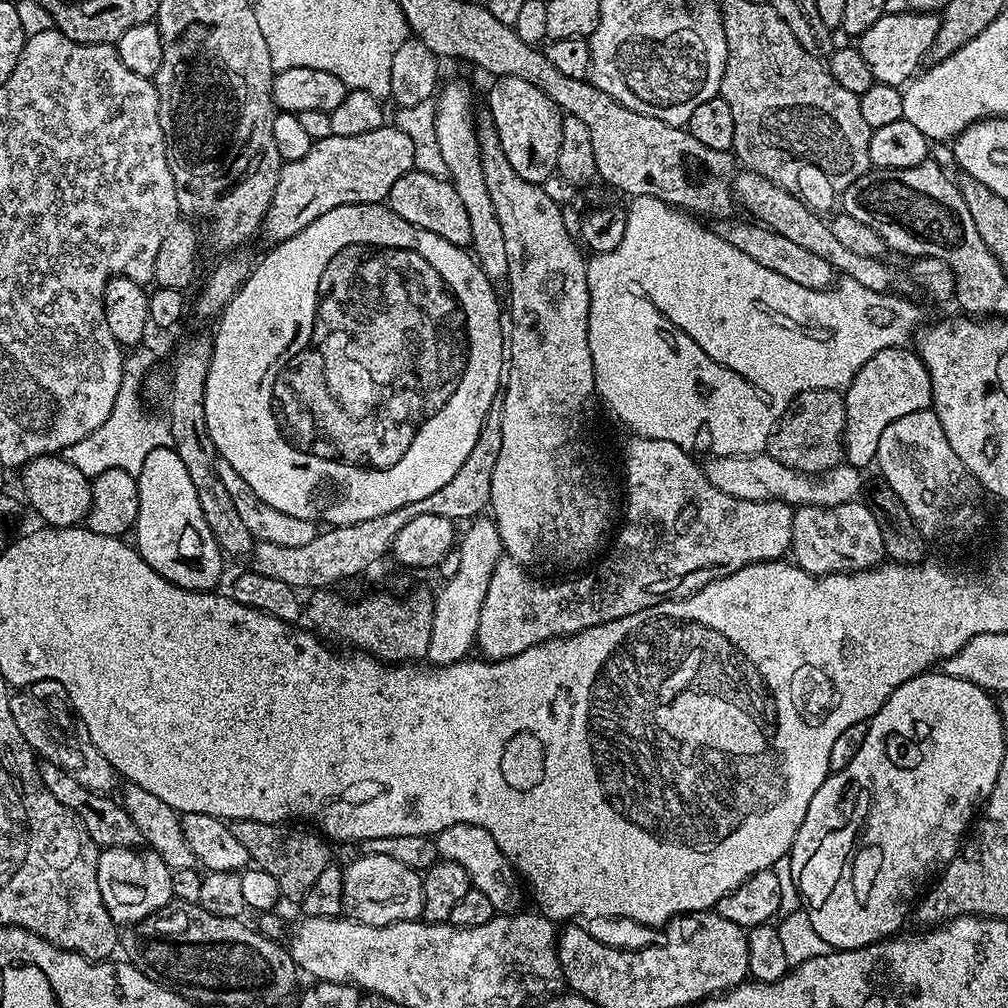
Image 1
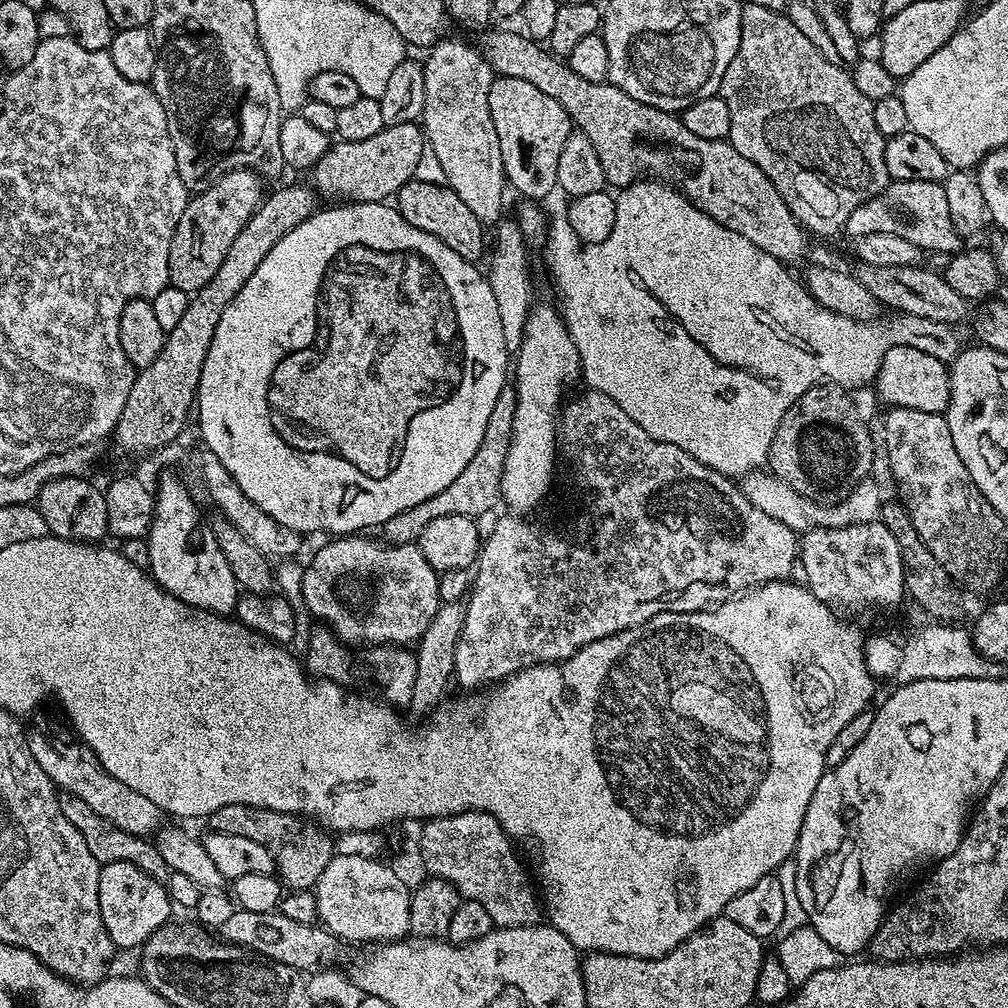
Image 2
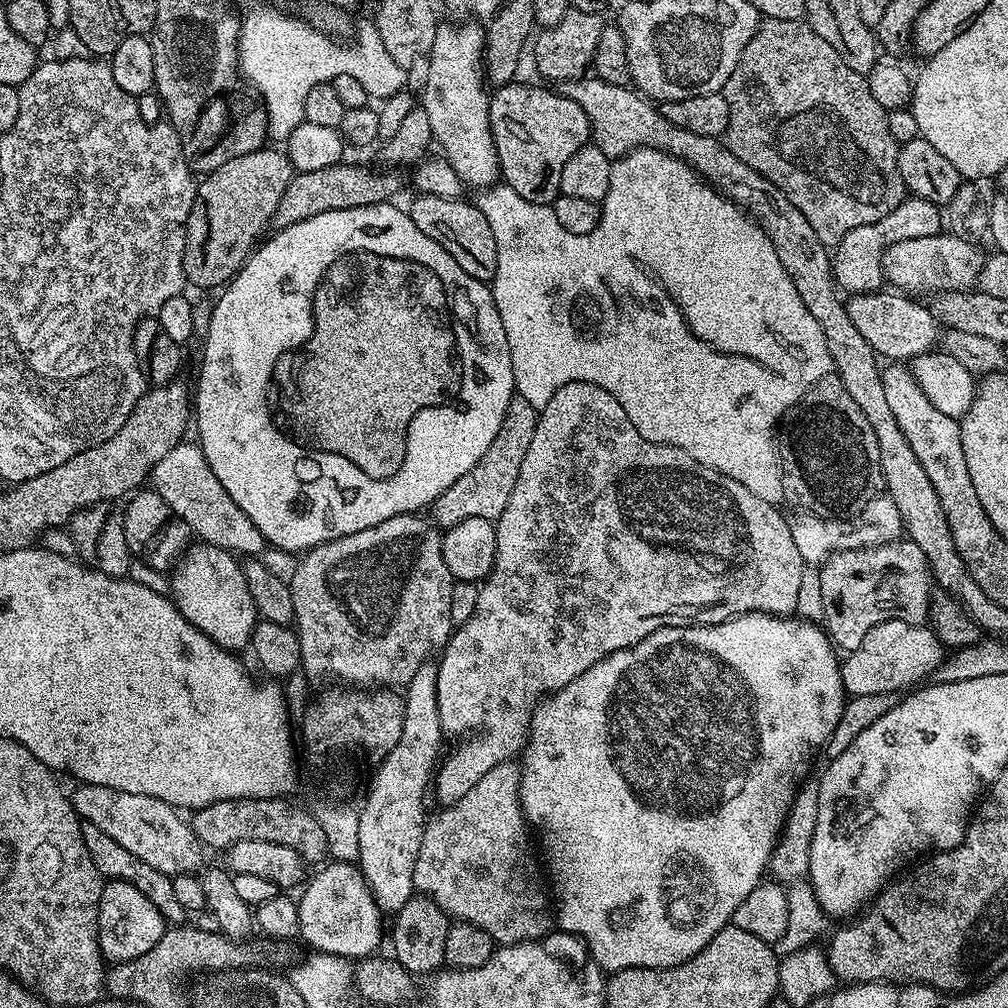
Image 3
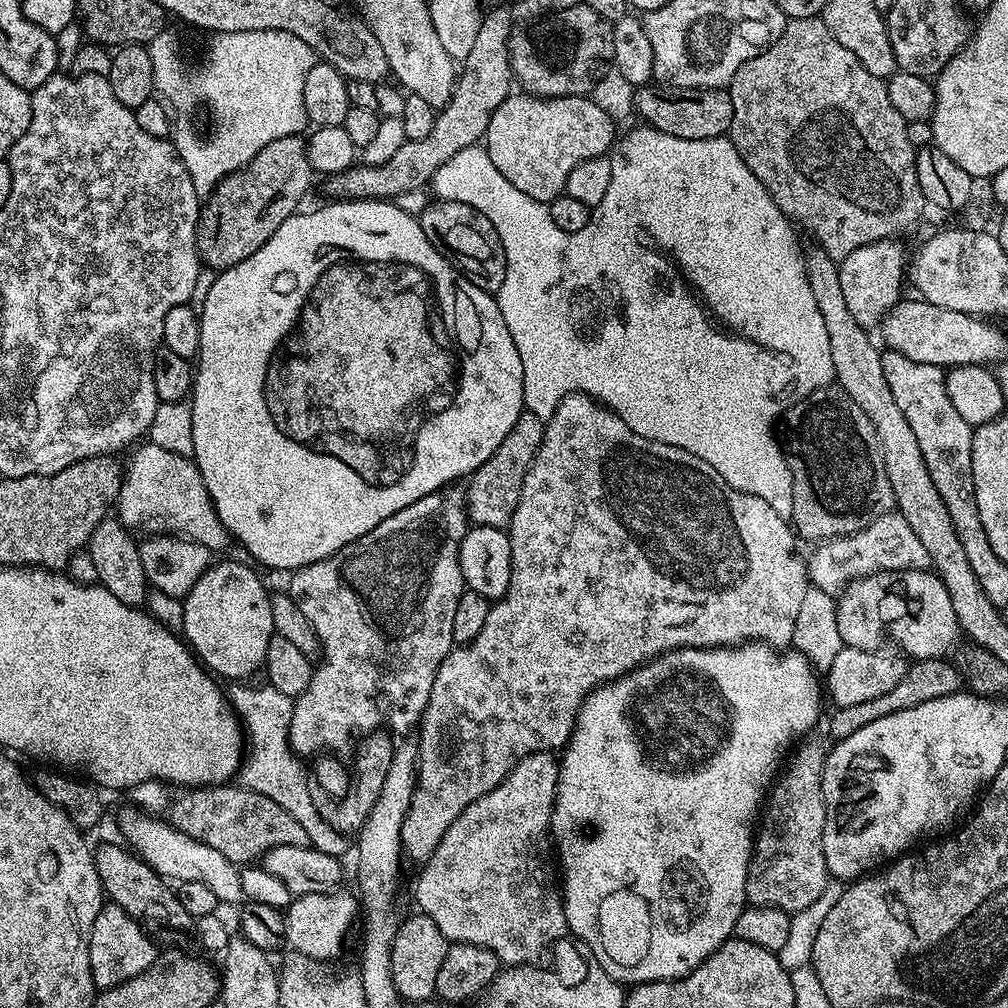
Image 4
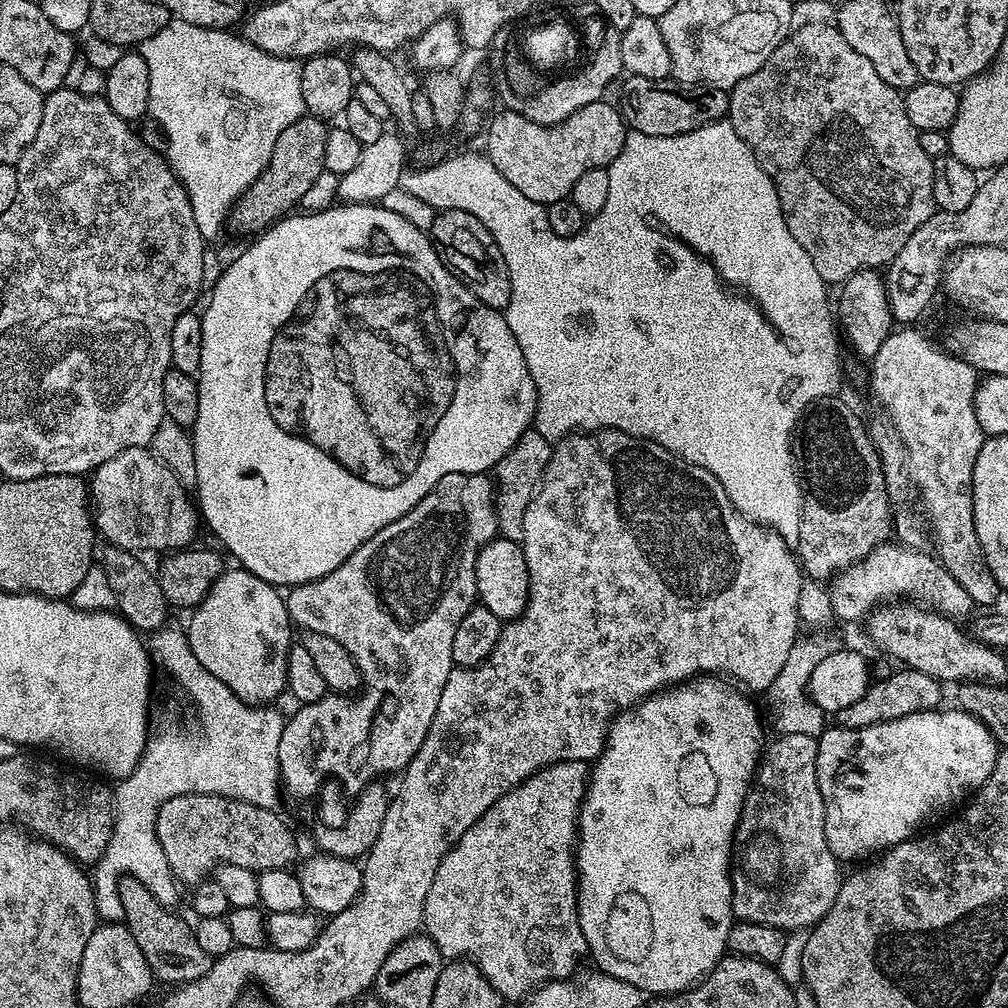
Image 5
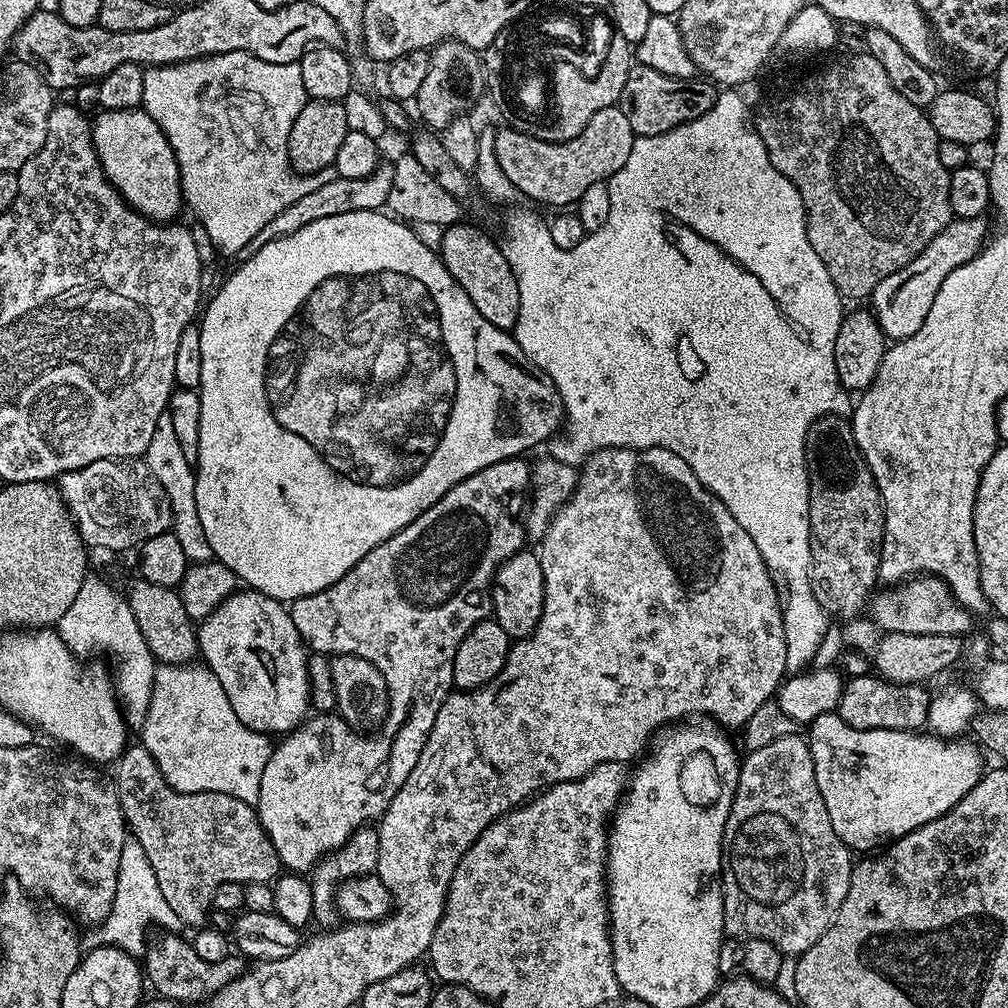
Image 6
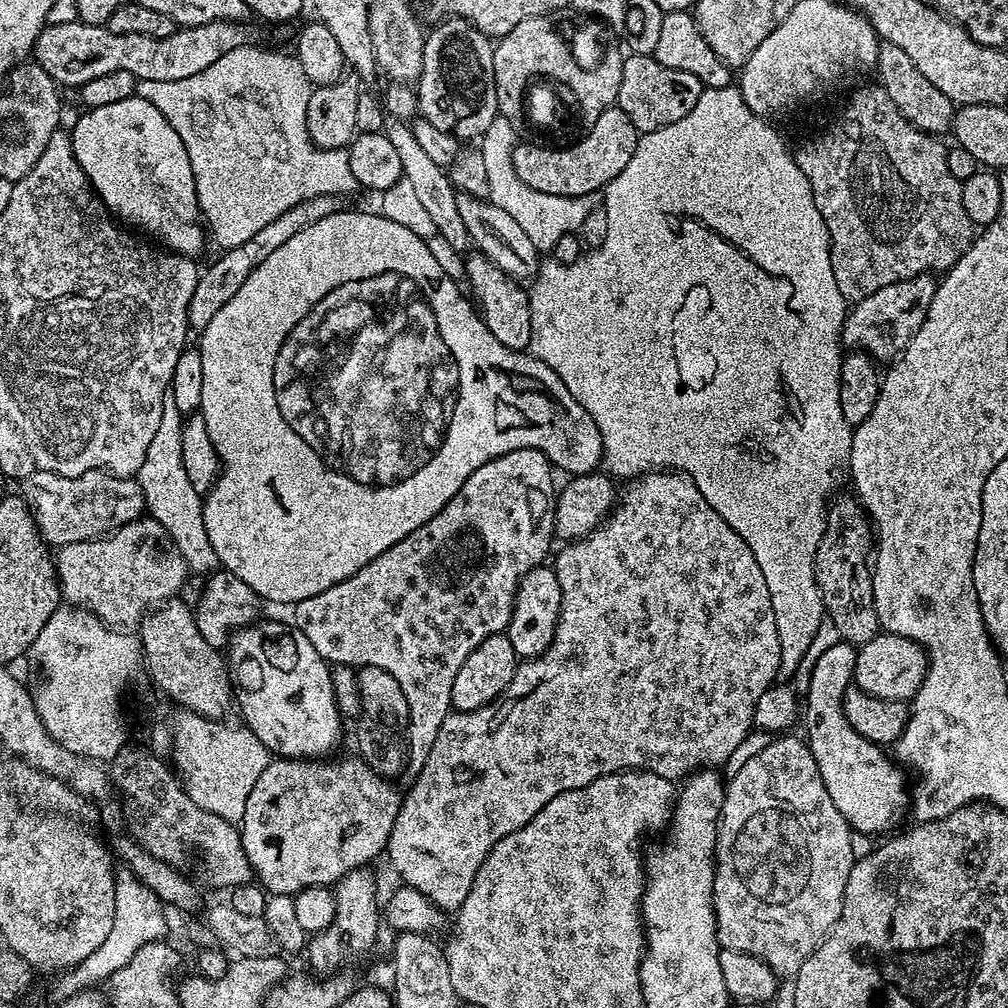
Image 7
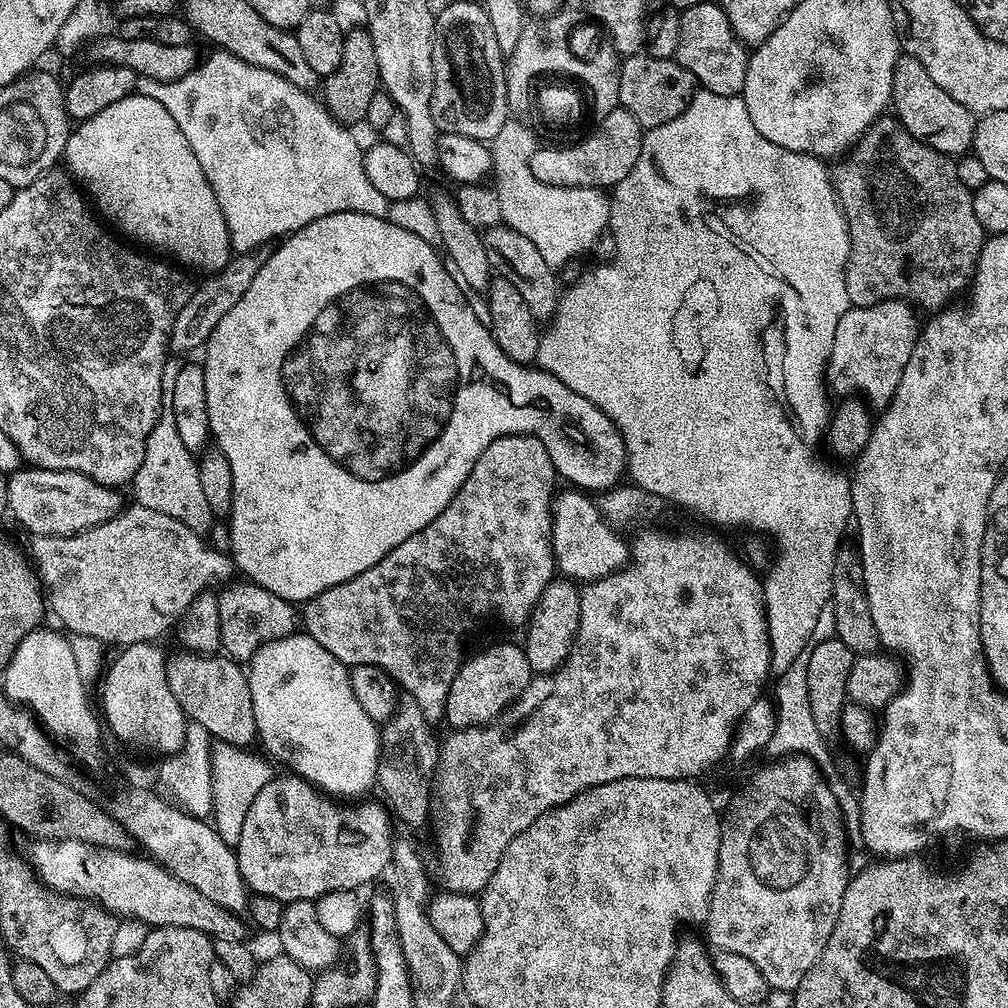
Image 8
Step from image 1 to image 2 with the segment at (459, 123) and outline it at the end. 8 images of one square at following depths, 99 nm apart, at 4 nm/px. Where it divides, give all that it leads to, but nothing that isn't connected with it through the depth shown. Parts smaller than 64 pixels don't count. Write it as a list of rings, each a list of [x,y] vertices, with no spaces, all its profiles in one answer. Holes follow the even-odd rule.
[[[441,38],[427,49],[428,56],[422,60],[425,74],[426,98],[425,108],[422,117],[422,131],[426,137],[427,147],[432,148],[438,156],[439,165],[442,166],[442,174],[444,175],[444,183],[454,190],[454,194],[458,194],[458,198],[462,198],[462,202],[466,202],[468,209],[474,214],[474,218],[478,218],[478,222],[485,226],[495,226],[500,223],[504,212],[504,188],[506,189],[506,177],[504,174],[504,163],[502,162],[502,146],[498,146],[498,130],[494,130],[494,118],[490,118],[490,86],[494,79],[492,67],[486,62],[484,53],[480,51],[475,43],[467,44],[464,40],[448,40],[449,38]]]

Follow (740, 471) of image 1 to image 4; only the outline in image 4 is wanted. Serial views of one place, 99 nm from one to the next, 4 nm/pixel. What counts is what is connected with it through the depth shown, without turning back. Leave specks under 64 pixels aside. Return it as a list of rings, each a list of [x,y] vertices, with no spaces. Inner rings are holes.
[[[893,510],[884,516],[878,517],[870,526],[858,530],[849,536],[835,536],[833,540],[825,540],[817,543],[812,552],[812,557],[807,557],[808,578],[810,584],[821,588],[833,598],[840,593],[851,580],[860,576],[868,576],[871,572],[901,572],[907,568],[932,568],[930,554],[922,542],[918,542],[918,534],[910,530],[906,518],[902,518],[899,512]]]

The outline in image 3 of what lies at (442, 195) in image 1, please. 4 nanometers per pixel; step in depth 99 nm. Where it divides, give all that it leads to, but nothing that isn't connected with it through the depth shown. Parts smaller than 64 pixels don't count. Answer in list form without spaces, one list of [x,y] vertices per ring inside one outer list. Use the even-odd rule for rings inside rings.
[[[419,193],[417,200],[410,207],[410,215],[414,226],[426,234],[426,238],[434,238],[466,274],[475,280],[491,281],[496,272],[498,250],[494,242],[494,233],[490,230],[490,222],[486,222],[486,214],[477,208],[475,203],[464,201],[464,198],[452,199],[438,197],[437,194]]]

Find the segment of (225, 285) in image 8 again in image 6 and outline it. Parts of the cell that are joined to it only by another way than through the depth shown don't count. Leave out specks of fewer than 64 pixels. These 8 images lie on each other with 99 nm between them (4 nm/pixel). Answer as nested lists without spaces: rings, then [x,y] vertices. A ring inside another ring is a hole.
[[[382,162],[373,174],[367,175],[366,178],[342,179],[337,177],[330,183],[324,183],[313,193],[298,198],[297,202],[292,203],[281,214],[276,215],[265,226],[262,226],[258,234],[245,246],[243,253],[248,256],[252,255],[262,248],[269,247],[279,237],[293,233],[294,230],[309,225],[310,222],[318,221],[319,218],[333,217],[337,214],[379,211],[387,205],[393,180],[392,164]]]

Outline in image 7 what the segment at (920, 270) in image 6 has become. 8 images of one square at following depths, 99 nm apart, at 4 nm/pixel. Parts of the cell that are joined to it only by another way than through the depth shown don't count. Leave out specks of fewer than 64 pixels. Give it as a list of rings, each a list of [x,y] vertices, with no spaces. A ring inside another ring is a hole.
[[[925,274],[882,286],[882,290],[874,290],[874,294],[864,300],[855,301],[851,305],[852,313],[844,320],[843,343],[848,343],[849,349],[868,353],[877,362],[895,360],[908,345],[910,338],[918,334],[926,318],[926,310],[930,310],[936,285],[937,281],[931,275]]]

